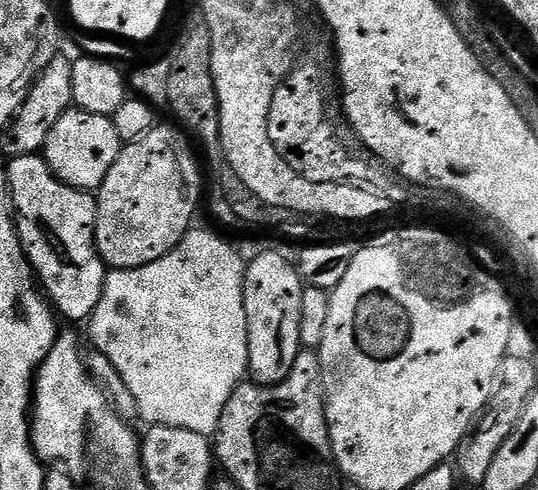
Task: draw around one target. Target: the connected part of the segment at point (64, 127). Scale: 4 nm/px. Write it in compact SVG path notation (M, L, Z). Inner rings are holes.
M72 107L60 115L56 127L52 127L46 140L44 156L48 167L65 185L71 185L74 189L97 191L104 183L108 171L112 171L112 163L116 163L123 144L120 135L116 135L113 116L105 117Z

